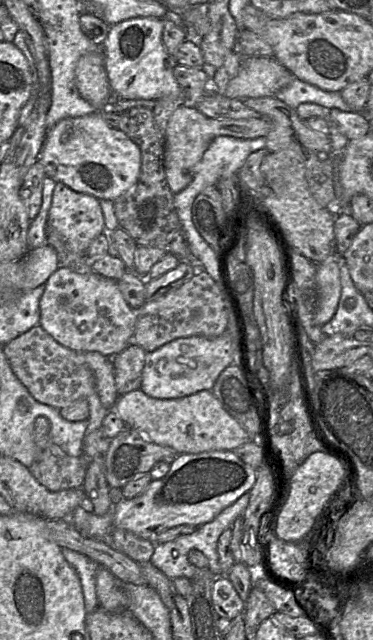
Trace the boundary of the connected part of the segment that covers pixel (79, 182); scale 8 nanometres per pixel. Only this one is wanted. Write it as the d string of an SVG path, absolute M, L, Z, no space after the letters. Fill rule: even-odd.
M95 112L62 119L52 127L46 135L38 161L43 165L45 175L55 182L62 182L72 190L91 195L98 200L114 201L137 183L141 170L141 151L124 132L108 125Z

